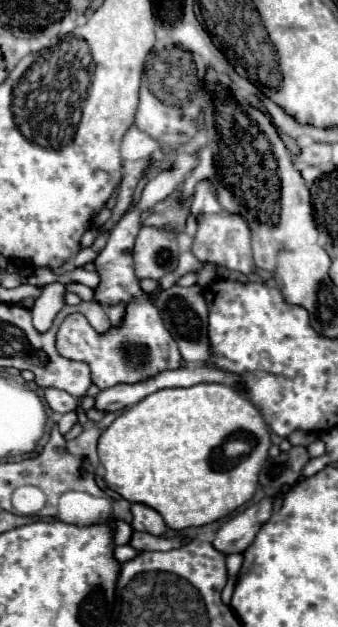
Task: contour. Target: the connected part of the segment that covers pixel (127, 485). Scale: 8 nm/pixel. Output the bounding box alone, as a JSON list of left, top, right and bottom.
[97,383,271,531]

